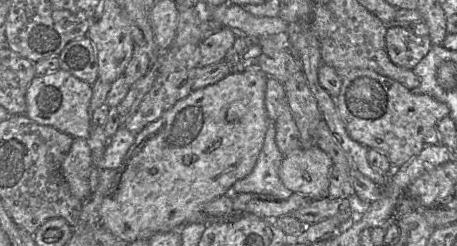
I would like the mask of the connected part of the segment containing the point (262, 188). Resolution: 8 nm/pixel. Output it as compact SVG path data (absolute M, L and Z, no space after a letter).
M270 120L253 171L233 184L230 190L231 195L254 193L270 195L278 199L287 199L292 195L279 177L279 167L284 156L277 147L275 136L275 122Z

